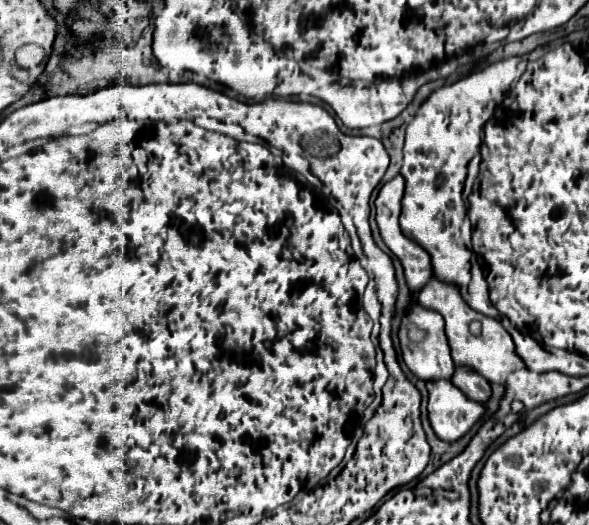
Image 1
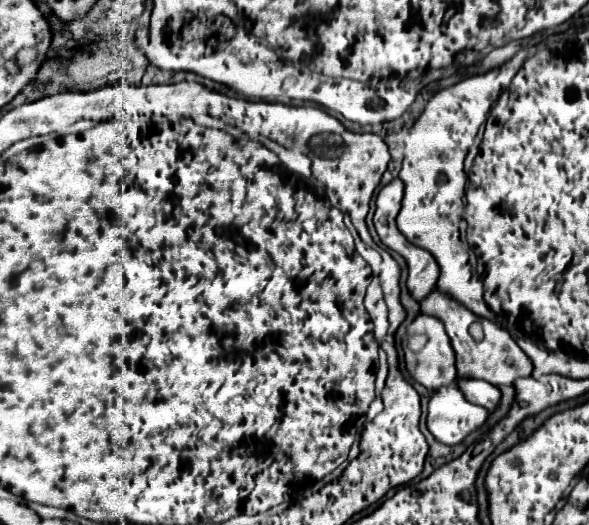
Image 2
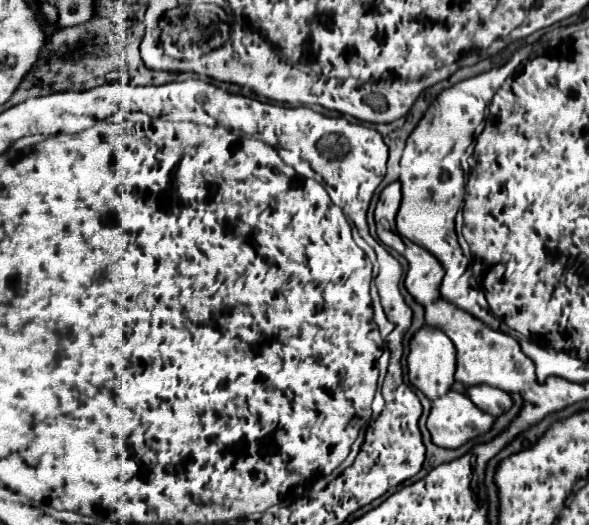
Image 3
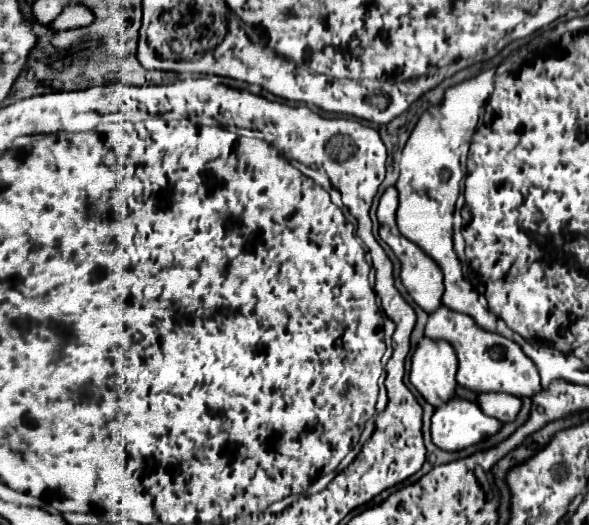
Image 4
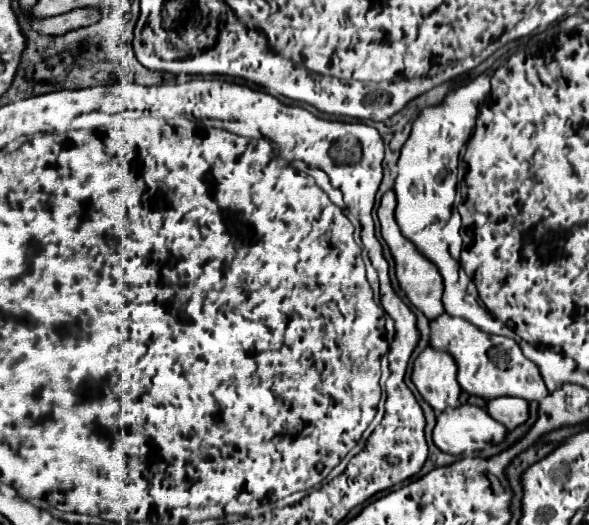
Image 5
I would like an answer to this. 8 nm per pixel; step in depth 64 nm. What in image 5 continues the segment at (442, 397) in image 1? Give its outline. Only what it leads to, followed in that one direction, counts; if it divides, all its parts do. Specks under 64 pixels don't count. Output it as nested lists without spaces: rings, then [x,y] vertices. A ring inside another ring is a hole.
[[[456,406],[456,408],[448,408],[446,412],[438,414],[438,422],[434,428],[434,444],[452,456],[466,456],[472,452],[480,452],[484,448],[488,448],[490,444],[500,444],[504,442],[508,436],[508,430],[494,420],[486,410],[478,408],[478,406]]]

